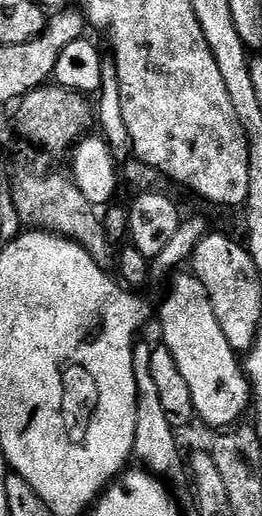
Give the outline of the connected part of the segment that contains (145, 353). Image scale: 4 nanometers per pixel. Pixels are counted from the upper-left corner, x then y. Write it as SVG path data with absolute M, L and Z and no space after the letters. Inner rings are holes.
M136 341L133 352L133 376L137 380L137 432L135 433L134 457L139 458L138 465L160 479L179 478L185 474L185 454L179 451L179 442L175 439L176 427L169 424L158 389L153 380L152 343Z

